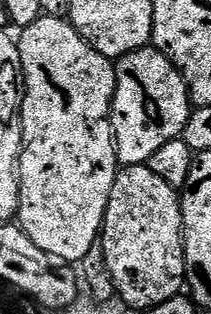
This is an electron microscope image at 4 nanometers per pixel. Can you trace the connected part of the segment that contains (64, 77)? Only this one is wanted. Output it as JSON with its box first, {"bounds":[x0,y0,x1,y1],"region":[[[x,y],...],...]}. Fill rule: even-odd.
{"bounds":[17,16,121,263],"region":[[[42,16],[27,29],[18,34],[19,67],[21,70],[21,85],[25,92],[21,97],[21,116],[23,119],[23,153],[19,157],[19,211],[17,224],[29,237],[49,255],[56,256],[70,263],[80,263],[85,259],[95,241],[100,240],[103,232],[103,220],[109,203],[109,195],[113,191],[115,174],[121,166],[119,157],[115,154],[115,134],[111,132],[111,104],[115,98],[115,67],[112,58],[101,55],[82,37],[70,20],[63,17]]]}

